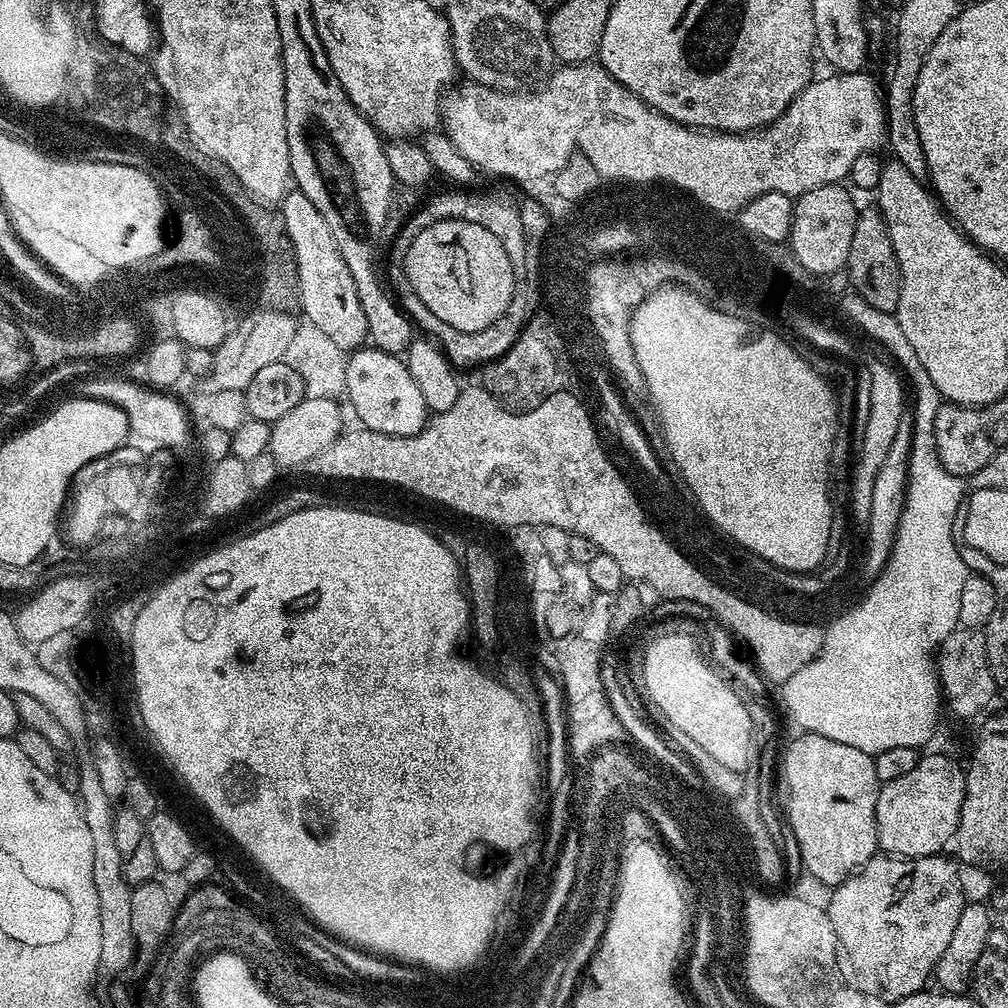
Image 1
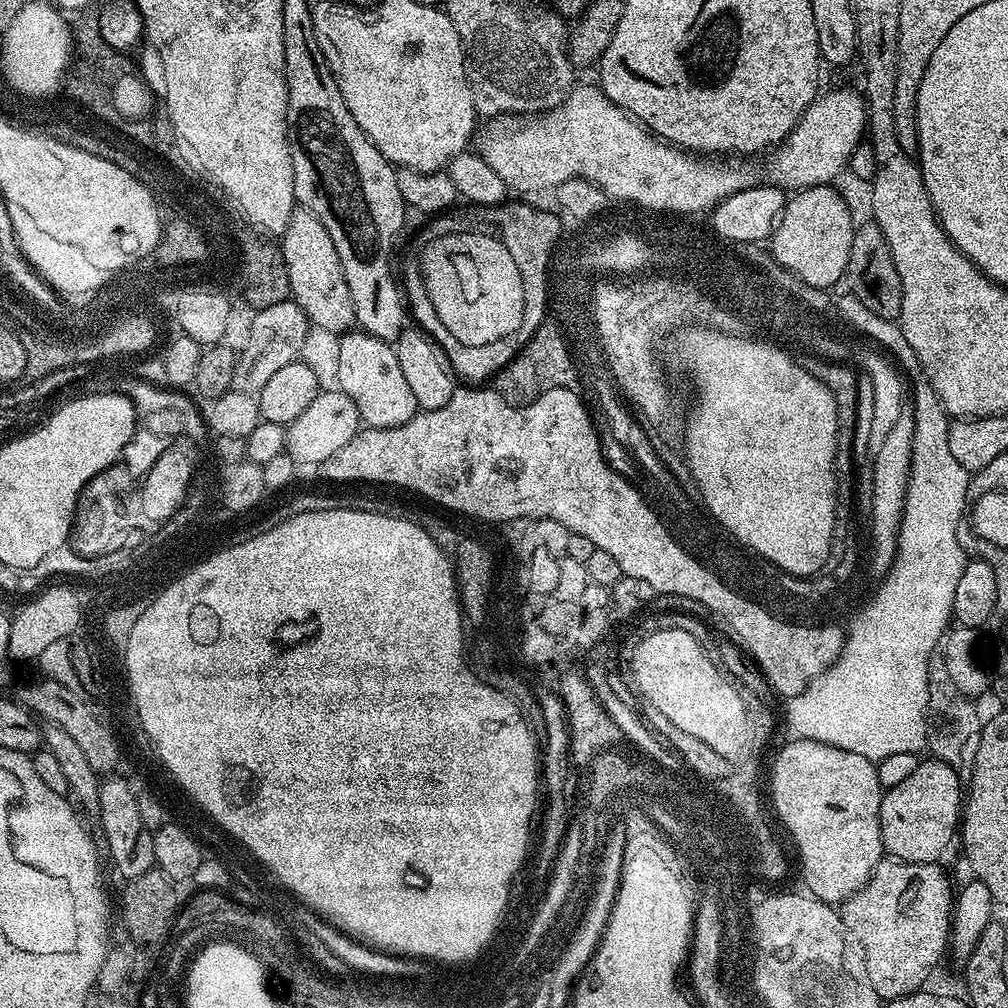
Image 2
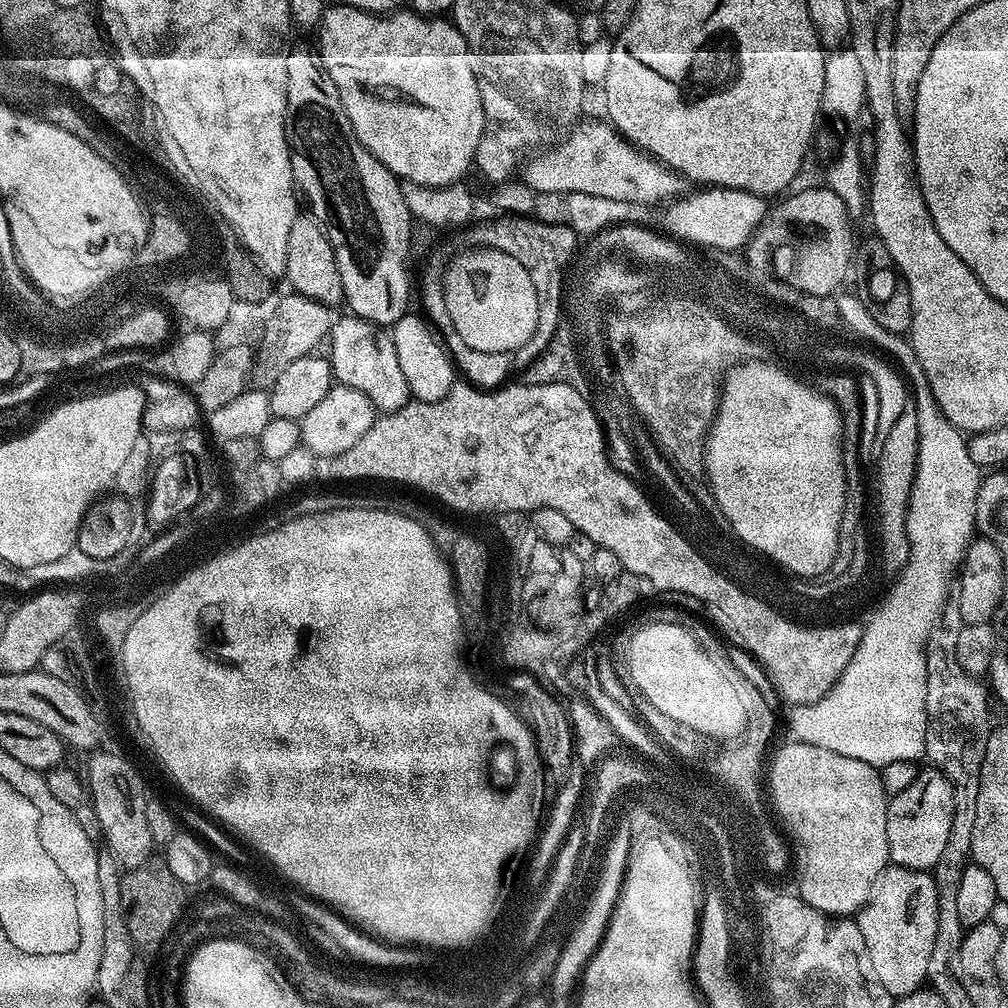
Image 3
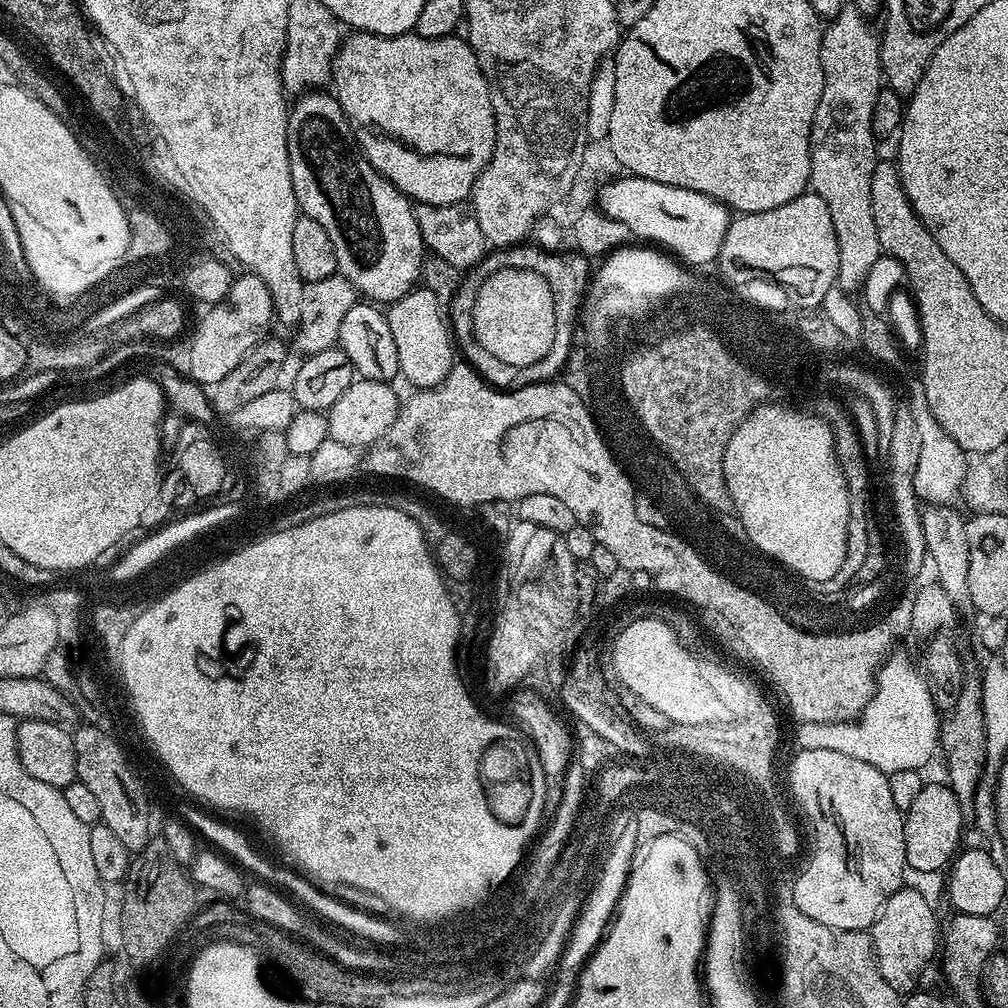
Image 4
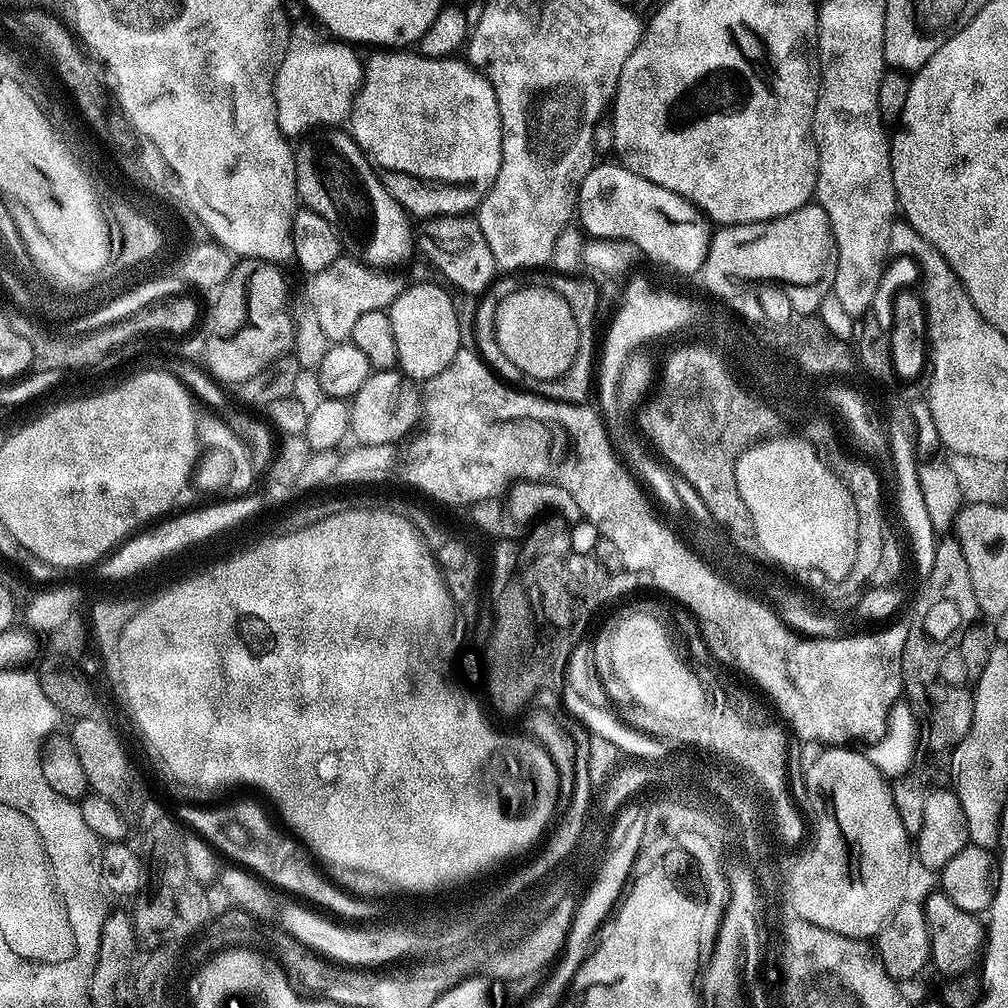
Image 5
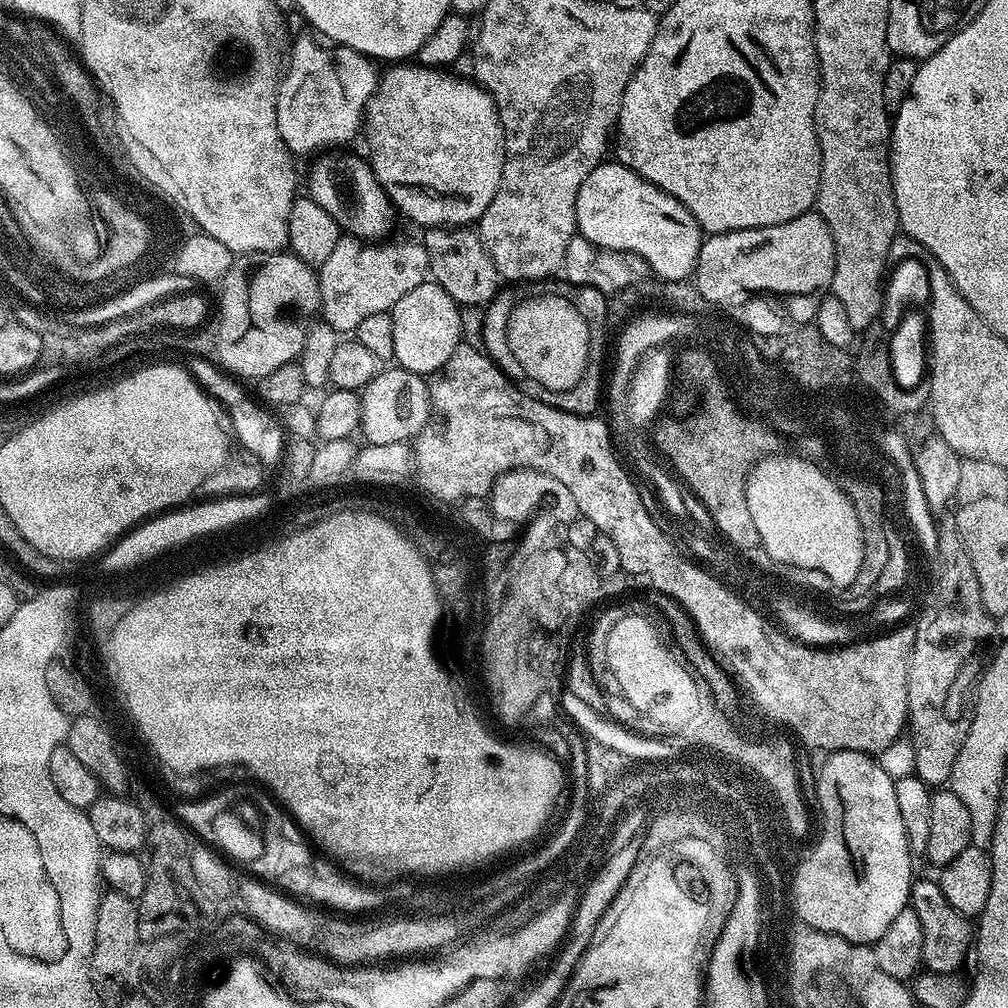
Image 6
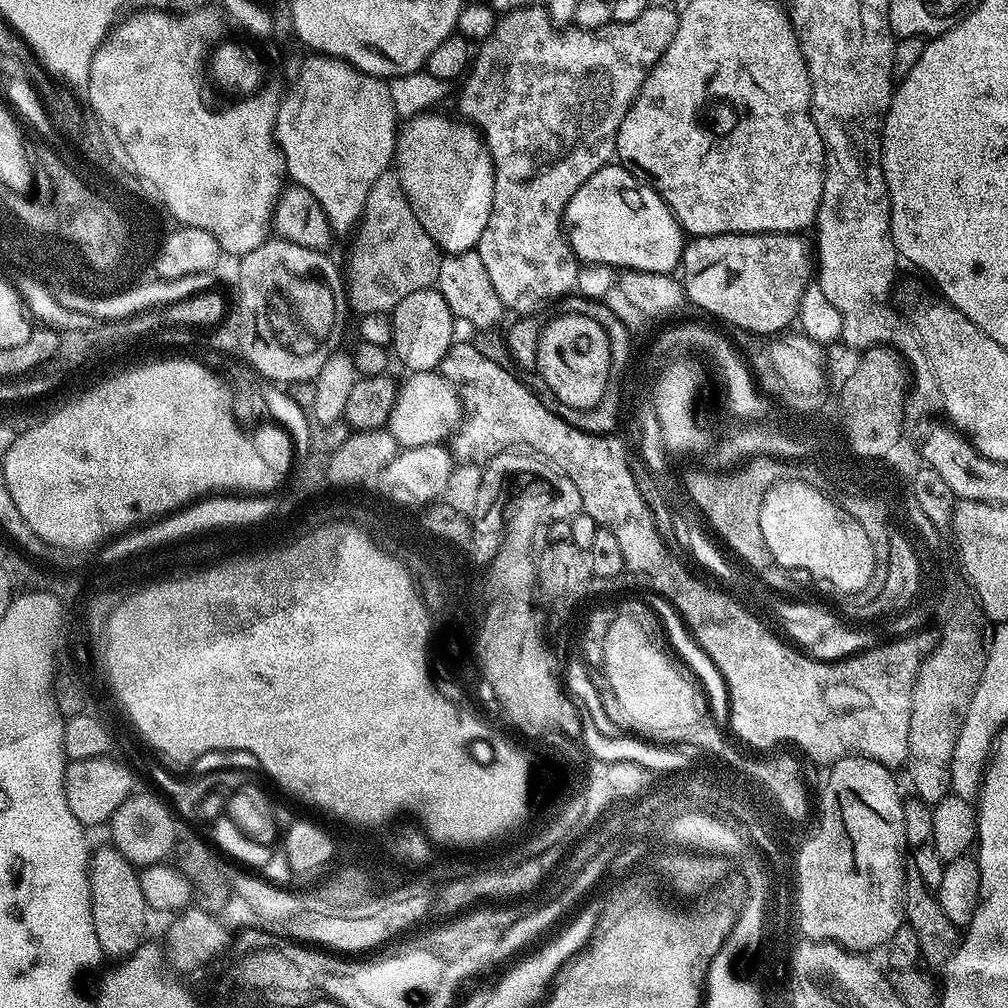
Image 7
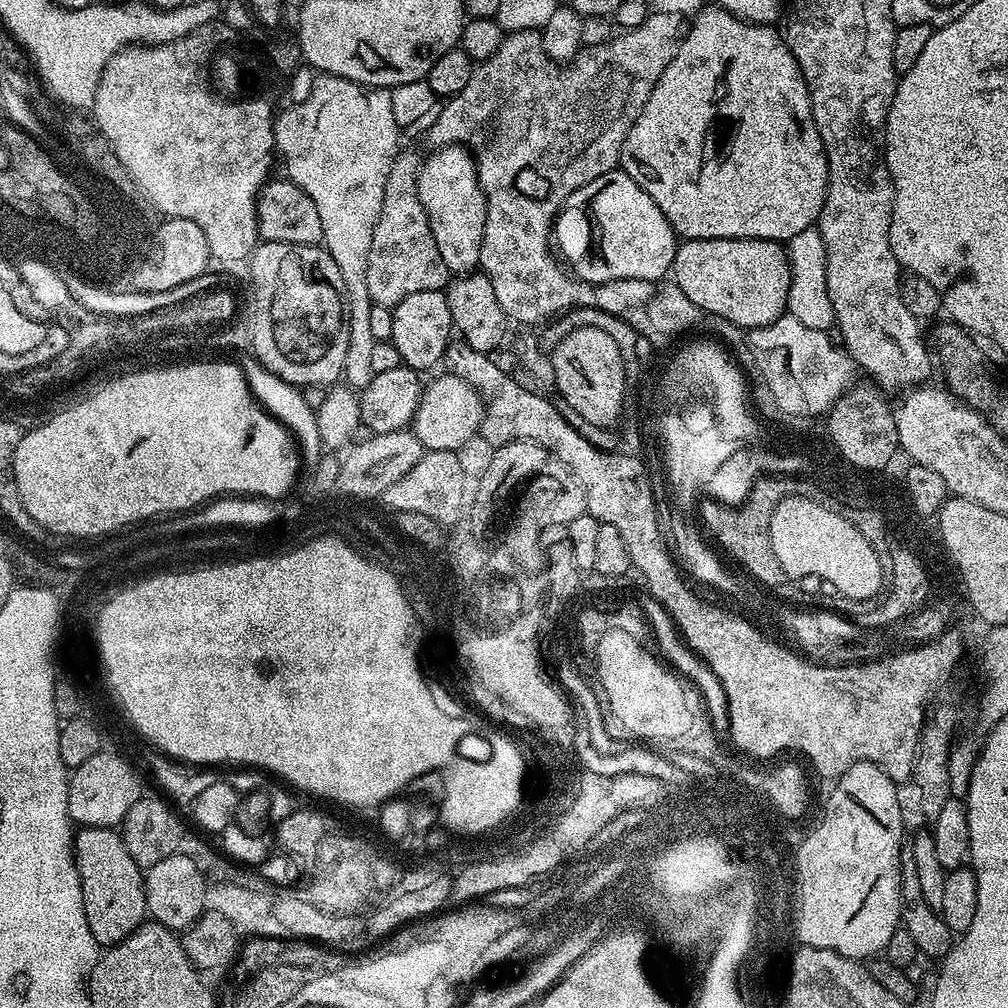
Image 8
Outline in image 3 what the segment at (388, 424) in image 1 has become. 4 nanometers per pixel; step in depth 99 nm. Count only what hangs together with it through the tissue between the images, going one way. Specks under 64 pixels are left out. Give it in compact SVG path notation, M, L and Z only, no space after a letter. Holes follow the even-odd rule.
M344 314L344 317L333 323L330 333L333 377L339 383L350 386L354 390L362 390L381 413L387 414L398 410L410 399L406 386L406 377L402 374L402 366L398 366L398 354L394 351L391 335L381 325L363 320L361 316Z

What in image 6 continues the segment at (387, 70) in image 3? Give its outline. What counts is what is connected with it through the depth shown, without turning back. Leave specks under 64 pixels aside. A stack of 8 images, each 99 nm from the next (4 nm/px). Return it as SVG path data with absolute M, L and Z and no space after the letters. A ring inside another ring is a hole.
M400 62L388 73L379 77L376 93L372 96L366 109L366 132L368 128L368 153L367 159L372 165L372 173L376 180L384 187L384 193L392 201L395 211L404 216L409 216L416 224L424 224L425 229L429 228L455 228L457 226L475 225L475 220L484 211L493 207L496 199L496 192L500 189L500 179L504 169L504 157L506 145L504 142L504 127L500 124L500 109L493 102L491 94L484 91L479 84L471 79L459 80L448 70L438 68L425 68L416 62Z

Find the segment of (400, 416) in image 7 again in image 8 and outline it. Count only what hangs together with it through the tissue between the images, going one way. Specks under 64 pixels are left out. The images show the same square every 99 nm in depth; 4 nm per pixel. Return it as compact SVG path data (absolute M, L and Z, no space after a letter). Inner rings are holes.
M443 374L437 380L427 381L421 391L418 410L414 414L410 431L422 442L425 450L437 454L452 454L455 448L468 444L472 435L481 431L486 405L479 392L471 388L460 376Z

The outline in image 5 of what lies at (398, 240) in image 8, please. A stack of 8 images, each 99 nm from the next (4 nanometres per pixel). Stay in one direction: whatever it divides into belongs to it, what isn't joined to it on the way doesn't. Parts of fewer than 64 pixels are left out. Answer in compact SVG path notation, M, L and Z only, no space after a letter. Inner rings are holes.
M341 254L326 270L311 273L308 284L308 304L312 310L318 310L322 334L330 342L344 342L351 337L354 322L362 314L387 310L398 298L402 284L384 270L377 270L360 263L348 254Z

